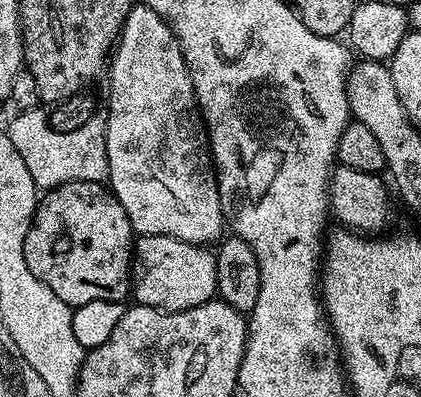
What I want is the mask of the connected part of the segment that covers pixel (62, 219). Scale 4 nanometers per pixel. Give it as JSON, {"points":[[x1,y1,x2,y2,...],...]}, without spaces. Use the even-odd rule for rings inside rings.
{"points":[[64,182,39,199,28,238,24,238,24,258,28,261,28,270,32,270,32,274,36,274,36,278,71,309,97,300,125,301,132,292,130,265,135,239,136,233,128,222,128,214,124,214,124,206,120,206,105,183]]}

